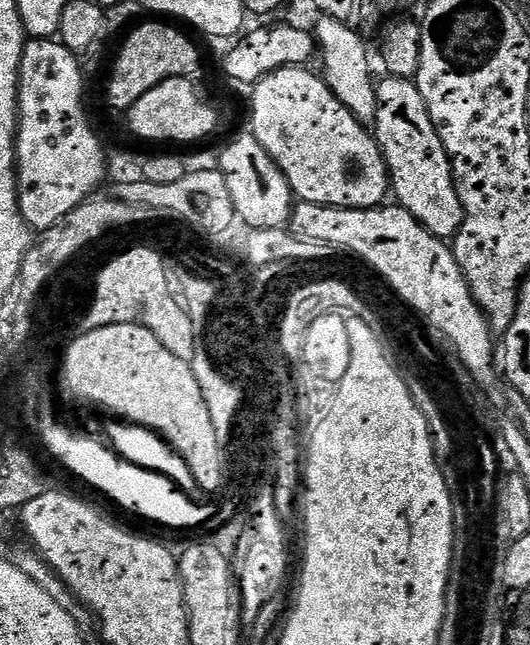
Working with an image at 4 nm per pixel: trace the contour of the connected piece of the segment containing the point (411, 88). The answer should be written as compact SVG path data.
M384 78L377 83L374 135L388 163L395 203L407 210L423 228L430 230L430 234L439 240L451 241L460 233L464 207L458 198L452 163L442 146L442 138L438 138L426 102L412 80Z

